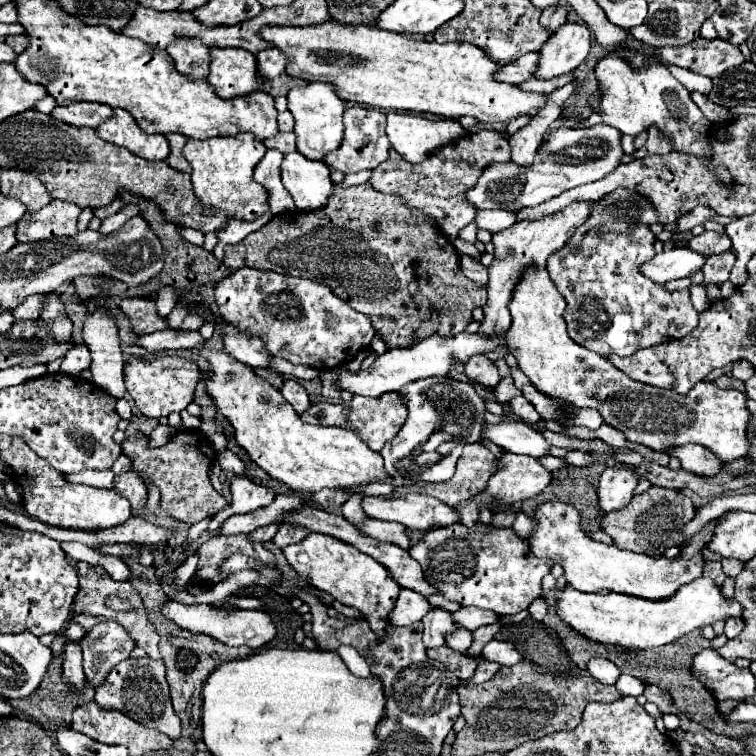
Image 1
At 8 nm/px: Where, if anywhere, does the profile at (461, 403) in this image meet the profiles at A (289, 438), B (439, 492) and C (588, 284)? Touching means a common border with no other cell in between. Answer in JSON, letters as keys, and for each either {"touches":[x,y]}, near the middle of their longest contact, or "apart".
{"A":{"touches":[386,472]},"B":{"touches":[440,481]},"C":"apart"}

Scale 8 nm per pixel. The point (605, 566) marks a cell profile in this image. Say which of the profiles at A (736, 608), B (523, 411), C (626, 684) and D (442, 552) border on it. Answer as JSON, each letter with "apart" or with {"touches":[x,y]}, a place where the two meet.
{"A":{"touches":[657,598]},"B":"apart","C":"apart","D":{"touches":[535,554]}}

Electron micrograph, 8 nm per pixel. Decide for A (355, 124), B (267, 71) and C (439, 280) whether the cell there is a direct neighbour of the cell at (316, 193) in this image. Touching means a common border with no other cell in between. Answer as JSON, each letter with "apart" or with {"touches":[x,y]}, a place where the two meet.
{"A":{"touches":[327,165]},"B":"apart","C":{"touches":[321,206]}}

